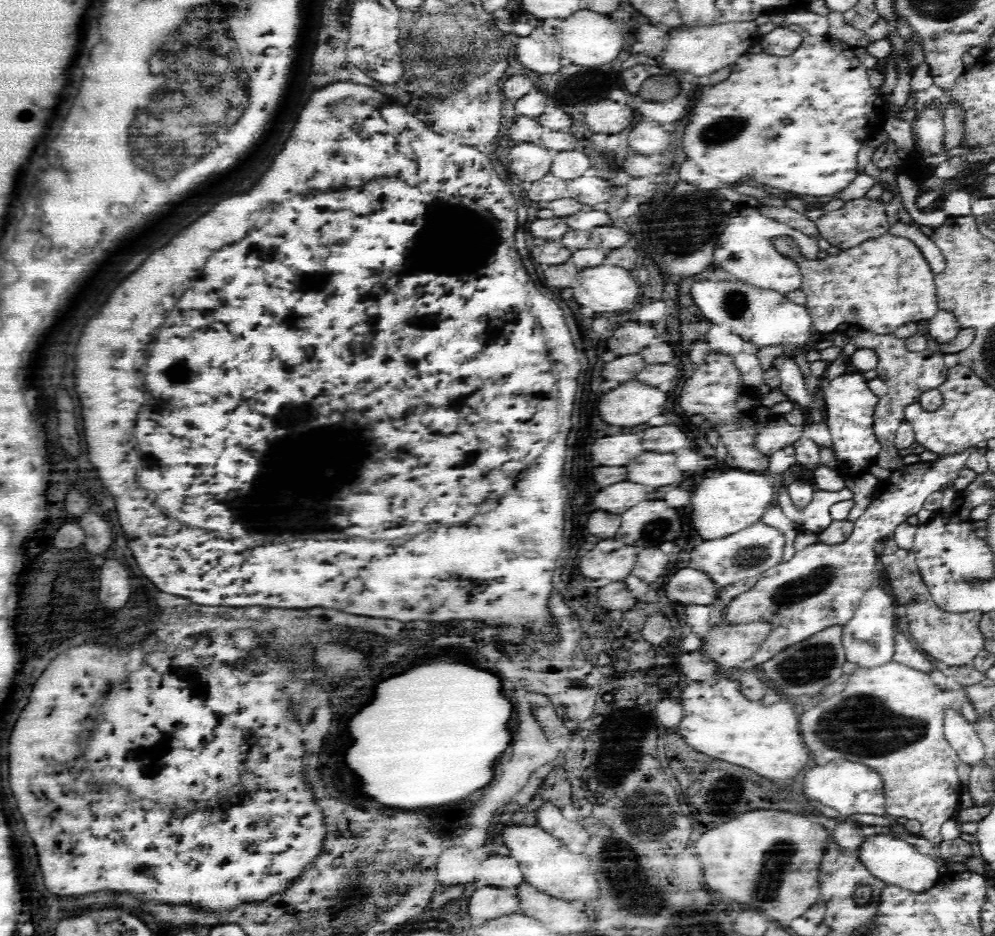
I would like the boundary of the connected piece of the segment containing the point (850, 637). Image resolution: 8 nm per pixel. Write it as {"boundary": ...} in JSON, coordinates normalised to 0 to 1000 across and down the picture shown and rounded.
{"boundary":[[[878,624],[872,635],[866,639],[858,660],[846,671],[846,690],[850,697],[850,707],[862,709],[864,714],[884,714],[892,707],[896,707],[898,701],[898,677],[901,669],[905,667],[903,660],[898,660],[896,652],[896,639],[894,632],[890,632],[888,624]]]}

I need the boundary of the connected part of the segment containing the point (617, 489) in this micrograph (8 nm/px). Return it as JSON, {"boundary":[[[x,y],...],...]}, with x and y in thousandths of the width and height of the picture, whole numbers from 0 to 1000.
{"boundary":[[[621,515],[621,517],[615,517],[607,524],[603,524],[597,532],[597,538],[605,545],[625,549],[645,534],[649,534],[649,521],[647,519],[635,517],[635,515]]]}

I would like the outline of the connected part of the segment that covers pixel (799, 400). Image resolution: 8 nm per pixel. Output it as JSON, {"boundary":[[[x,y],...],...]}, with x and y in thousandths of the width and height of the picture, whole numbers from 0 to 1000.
{"boundary":[[[784,378],[778,385],[778,391],[782,393],[782,400],[784,400],[784,417],[792,425],[800,427],[800,432],[810,434],[810,436],[818,436],[818,423],[816,425],[810,423],[804,391],[800,391],[800,385],[792,378]]]}

